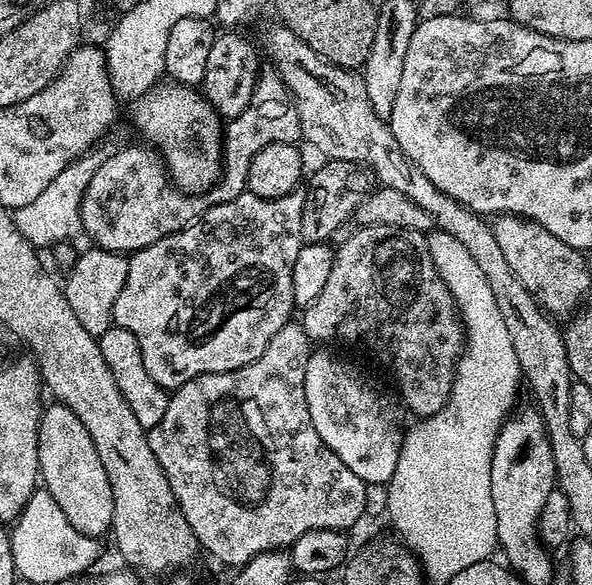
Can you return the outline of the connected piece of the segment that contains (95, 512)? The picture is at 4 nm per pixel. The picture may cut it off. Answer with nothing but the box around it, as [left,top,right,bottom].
[38,401,114,537]

